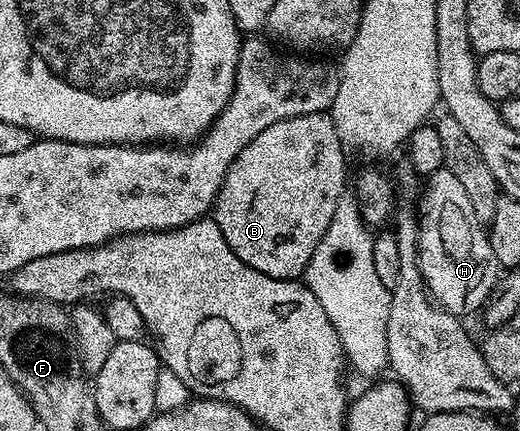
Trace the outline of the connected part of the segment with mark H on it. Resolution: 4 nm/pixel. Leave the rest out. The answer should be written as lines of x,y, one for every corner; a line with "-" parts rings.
436,170
424,179
423,189
419,194
419,225
421,231
417,255
421,261
421,274
425,277
425,285
430,295
458,316
466,316
465,314
471,313
472,310
480,311
499,281
499,267
491,252
486,227
475,216
471,209
471,200
467,200
466,190
450,170

